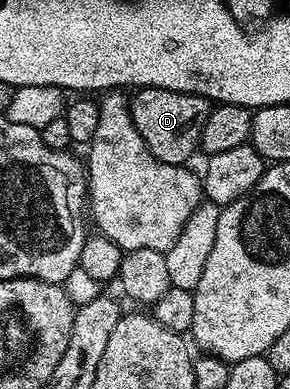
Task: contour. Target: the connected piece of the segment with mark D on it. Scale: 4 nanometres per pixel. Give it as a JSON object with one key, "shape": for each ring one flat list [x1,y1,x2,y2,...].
{"shape":[[151,87,141,88,133,93,136,94,131,94,130,104,134,127,138,127,138,135,142,135,148,150,162,159,162,163,183,165,191,162,192,152,200,149,202,127,212,113,213,102,193,93]]}

